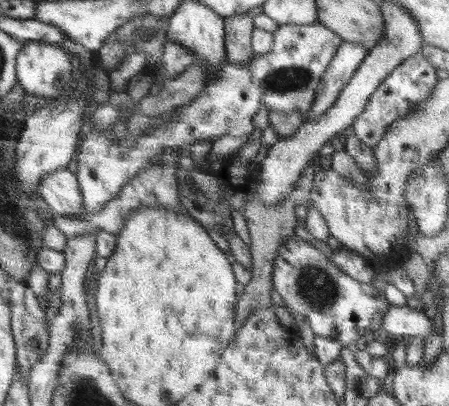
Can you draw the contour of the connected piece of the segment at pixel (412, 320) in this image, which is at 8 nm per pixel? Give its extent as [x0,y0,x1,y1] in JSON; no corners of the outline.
[382,306,433,343]

